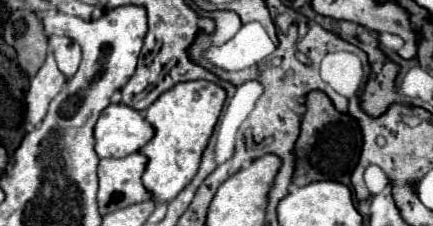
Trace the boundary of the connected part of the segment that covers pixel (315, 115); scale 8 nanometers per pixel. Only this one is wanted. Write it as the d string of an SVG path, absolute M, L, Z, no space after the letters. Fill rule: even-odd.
M311 91L305 97L305 105L307 105L307 111L301 119L301 133L293 147L293 155L297 159L295 171L293 171L293 183L307 185L313 181L339 179L337 175L345 175L345 185L351 185L349 177L361 153L361 131L357 129L357 123L353 121L353 117L345 113L337 113L329 97L325 97L325 93L321 91Z

